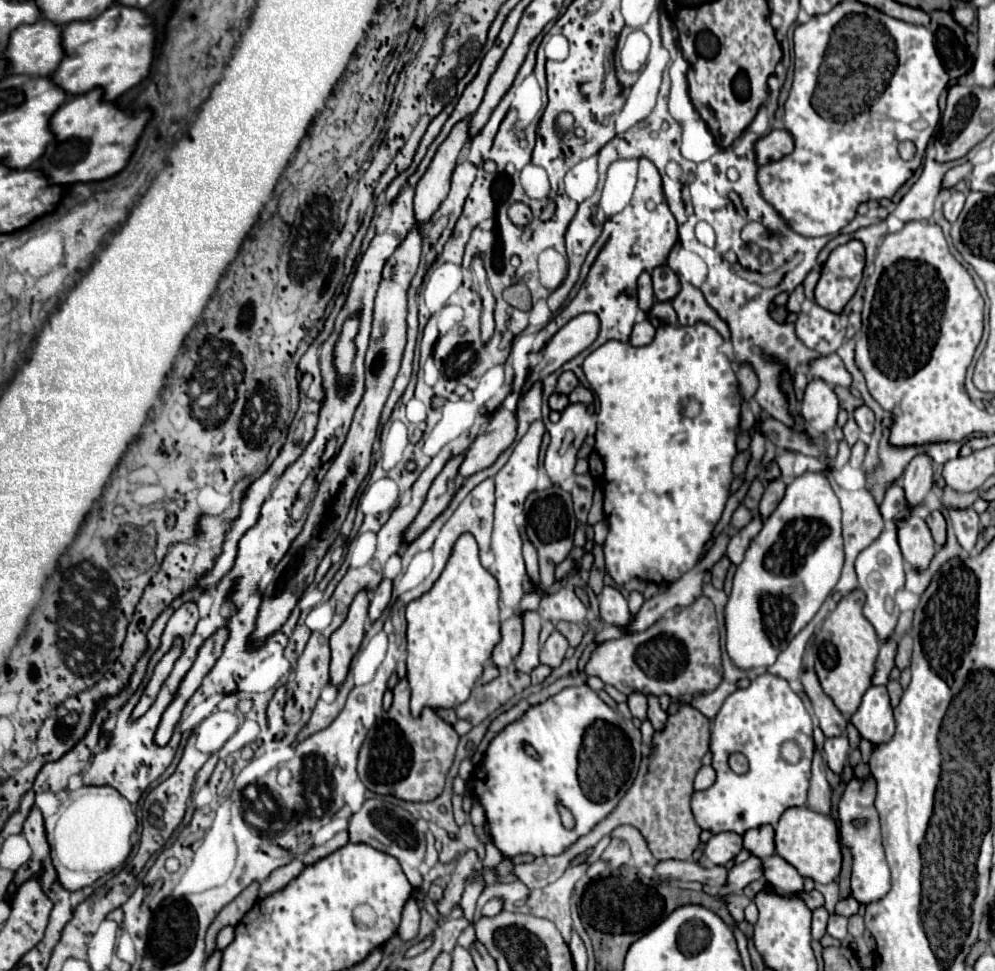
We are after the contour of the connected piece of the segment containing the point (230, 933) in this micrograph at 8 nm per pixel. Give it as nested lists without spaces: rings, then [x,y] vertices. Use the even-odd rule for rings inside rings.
[[[225,926],[225,928],[219,932],[219,936],[217,936],[217,948],[219,948],[219,950],[225,950],[227,944],[231,944],[233,938],[235,938],[235,928]]]

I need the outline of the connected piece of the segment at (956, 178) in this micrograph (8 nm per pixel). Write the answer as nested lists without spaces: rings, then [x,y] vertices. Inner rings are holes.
[[[965,162],[965,164],[959,164],[955,168],[951,168],[947,174],[945,174],[945,180],[943,180],[943,186],[945,188],[953,188],[957,182],[961,182],[969,172],[971,172],[971,162]]]

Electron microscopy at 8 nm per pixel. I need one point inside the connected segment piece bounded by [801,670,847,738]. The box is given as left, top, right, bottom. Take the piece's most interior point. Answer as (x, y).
(831, 721)

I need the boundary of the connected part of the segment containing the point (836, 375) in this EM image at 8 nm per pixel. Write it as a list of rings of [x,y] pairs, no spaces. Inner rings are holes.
[[[837,354],[821,356],[809,364],[815,378],[825,380],[829,386],[851,386],[851,374],[847,372],[843,360]]]

